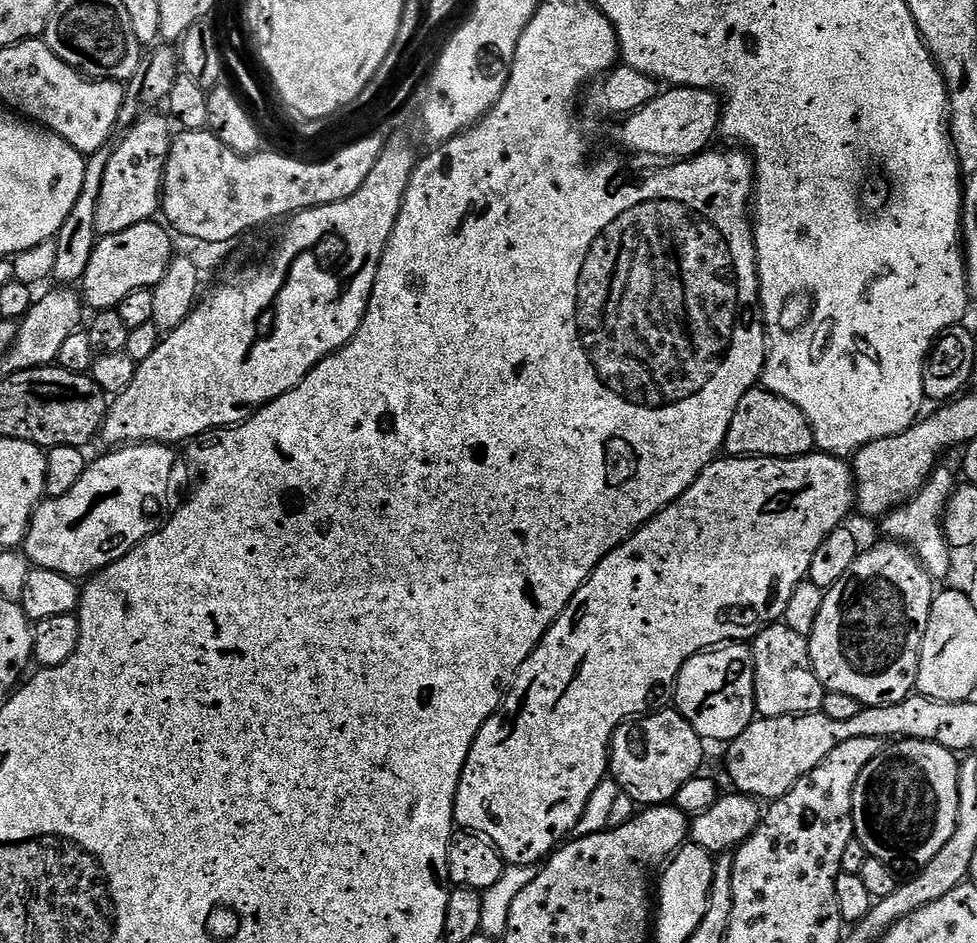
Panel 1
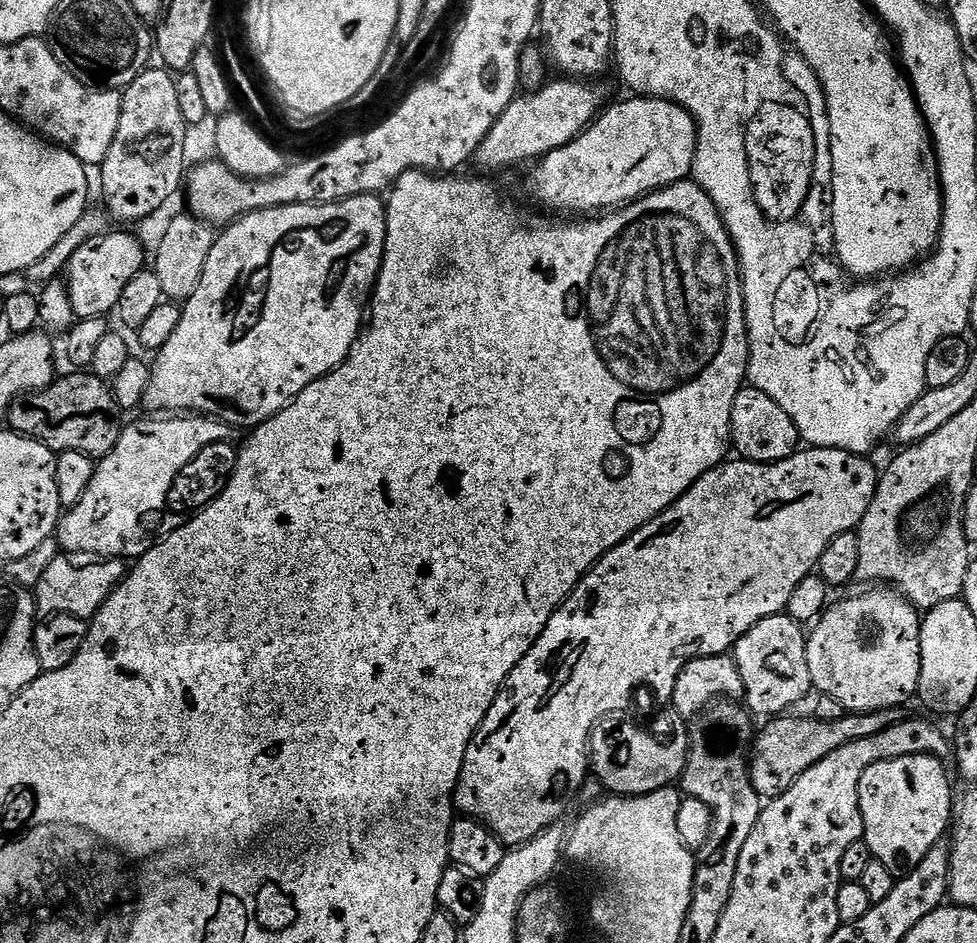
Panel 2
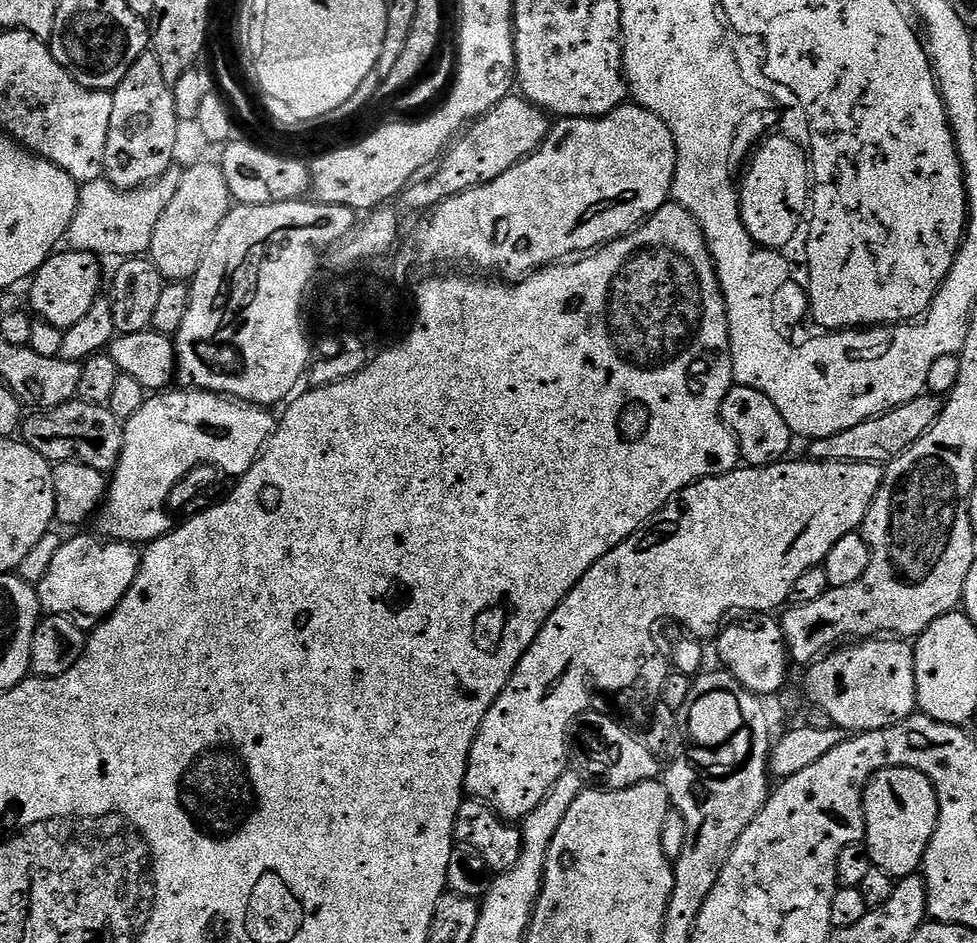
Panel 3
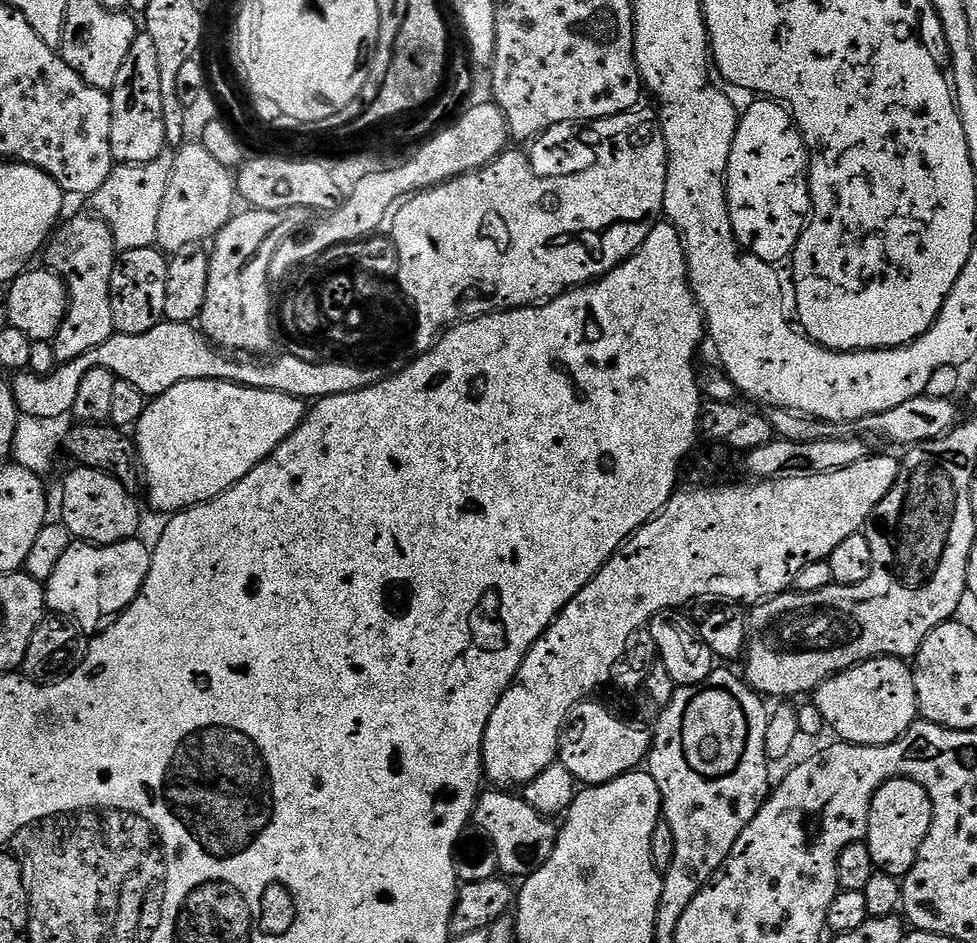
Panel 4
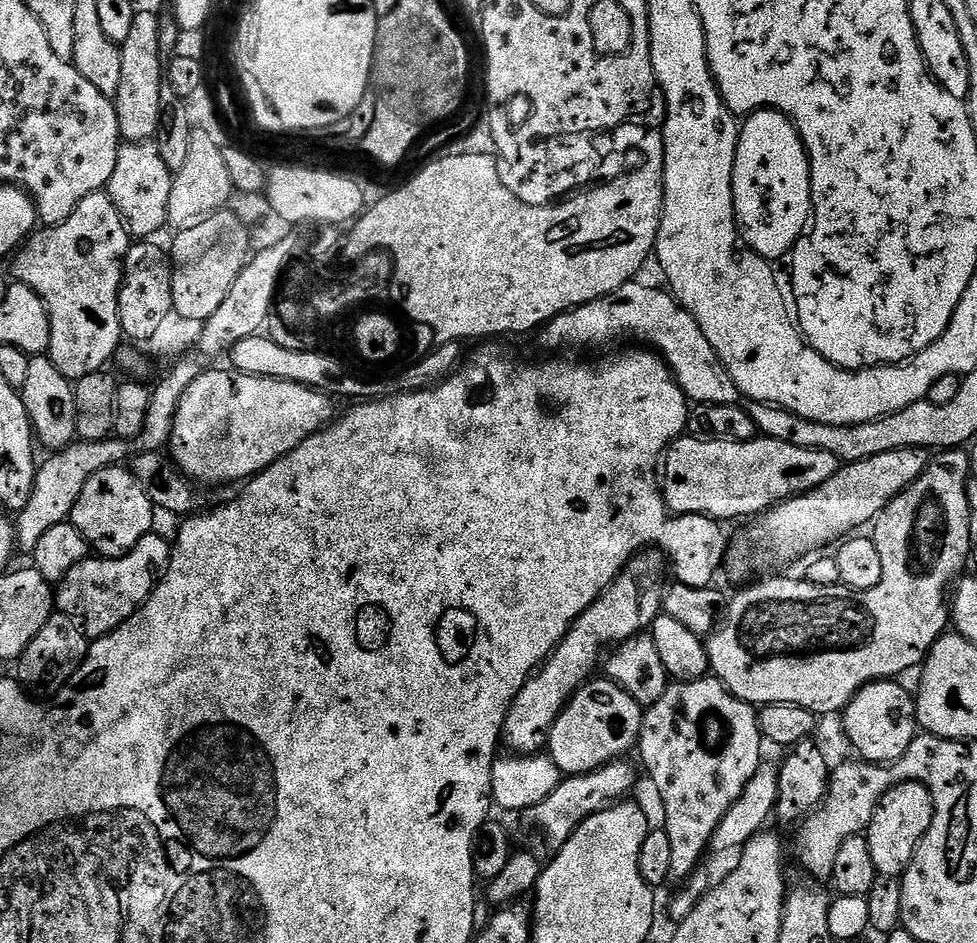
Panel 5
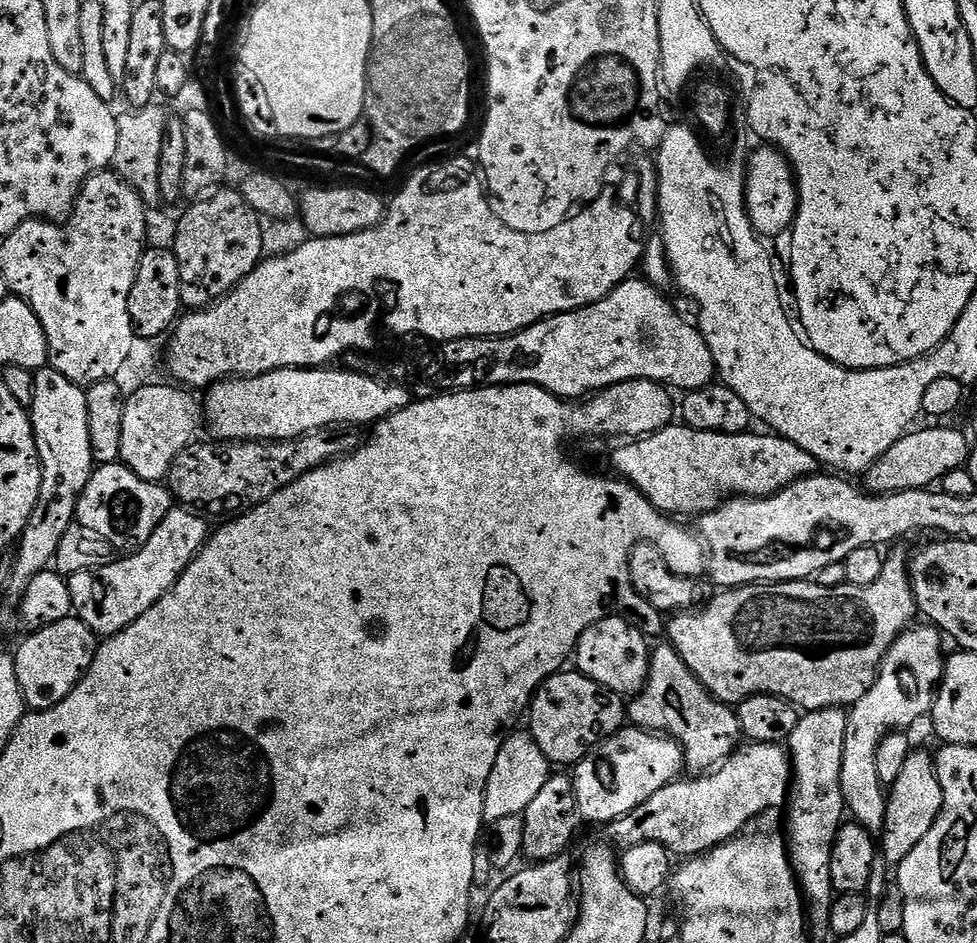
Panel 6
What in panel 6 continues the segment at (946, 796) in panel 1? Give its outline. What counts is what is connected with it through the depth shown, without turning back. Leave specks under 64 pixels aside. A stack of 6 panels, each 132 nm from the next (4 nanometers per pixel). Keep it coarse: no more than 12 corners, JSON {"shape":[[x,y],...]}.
{"shape":[[913,750],[890,785],[882,855],[900,864],[942,810],[933,753]]}

